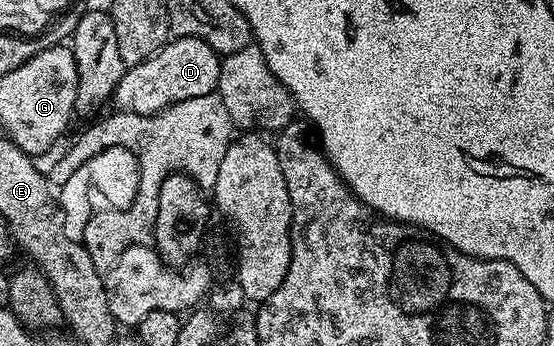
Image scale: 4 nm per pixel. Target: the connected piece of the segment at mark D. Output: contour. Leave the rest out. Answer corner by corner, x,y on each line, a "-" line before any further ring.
174,38
167,42
165,46
160,47
151,58
129,67
124,72
120,84
116,84
114,89
113,105
118,105
115,107
119,111
128,114
155,114
164,108
168,108
173,102
192,100
196,96
208,96
217,91
221,62
222,58
219,54
208,44
204,44
204,40
199,38

